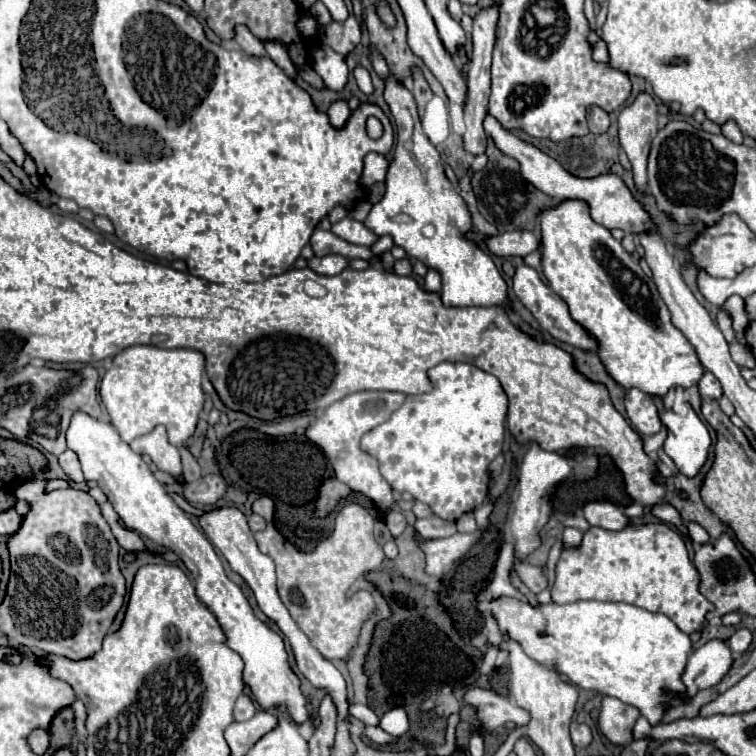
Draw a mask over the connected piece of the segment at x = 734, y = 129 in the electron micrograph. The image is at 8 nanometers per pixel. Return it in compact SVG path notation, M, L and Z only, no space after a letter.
M726 120L726 122L722 124L722 134L724 134L728 140L732 140L732 142L742 142L742 132L740 132L740 128L736 126L734 120Z

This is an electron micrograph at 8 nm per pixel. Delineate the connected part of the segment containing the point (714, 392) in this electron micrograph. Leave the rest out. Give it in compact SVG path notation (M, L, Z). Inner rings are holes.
M704 372L702 380L698 382L698 388L700 388L700 394L704 398L714 398L714 400L722 398L722 386L712 372Z

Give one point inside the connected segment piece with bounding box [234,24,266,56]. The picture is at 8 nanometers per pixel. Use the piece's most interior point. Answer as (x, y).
(248, 42)

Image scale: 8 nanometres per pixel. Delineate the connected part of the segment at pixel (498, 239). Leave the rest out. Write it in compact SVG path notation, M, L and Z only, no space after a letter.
M504 232L486 238L486 246L496 256L526 256L538 248L532 232Z

